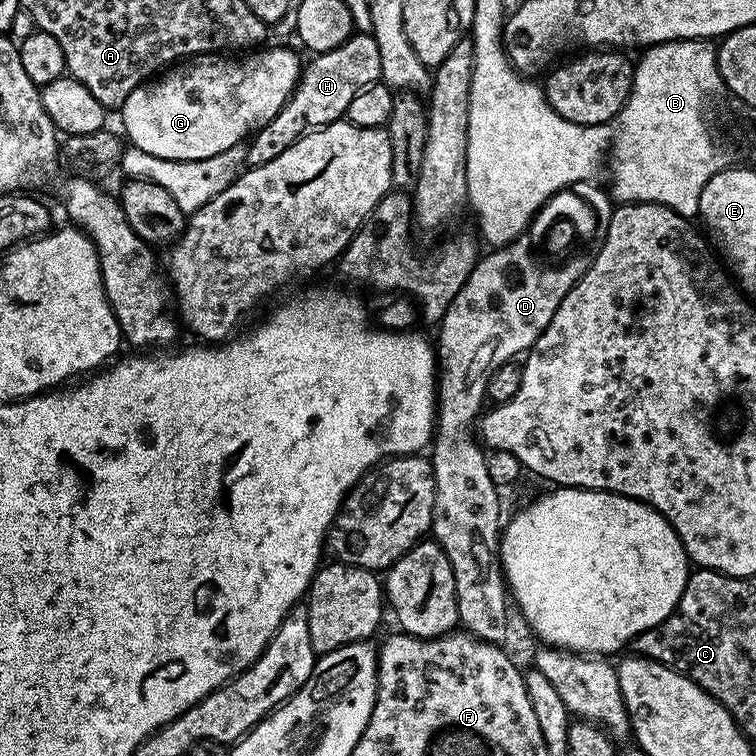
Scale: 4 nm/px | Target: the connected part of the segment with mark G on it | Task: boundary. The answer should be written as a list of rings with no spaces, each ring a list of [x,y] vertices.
[[[267,48],[249,51],[243,57],[244,61],[224,54],[197,56],[185,72],[176,66],[163,73],[164,80],[156,78],[139,84],[130,90],[126,102],[118,109],[120,120],[124,123],[123,135],[138,150],[172,160],[208,159],[251,137],[257,128],[268,124],[270,118],[278,114],[281,106],[288,101],[288,95],[296,89],[302,71],[302,60],[290,49]]]

